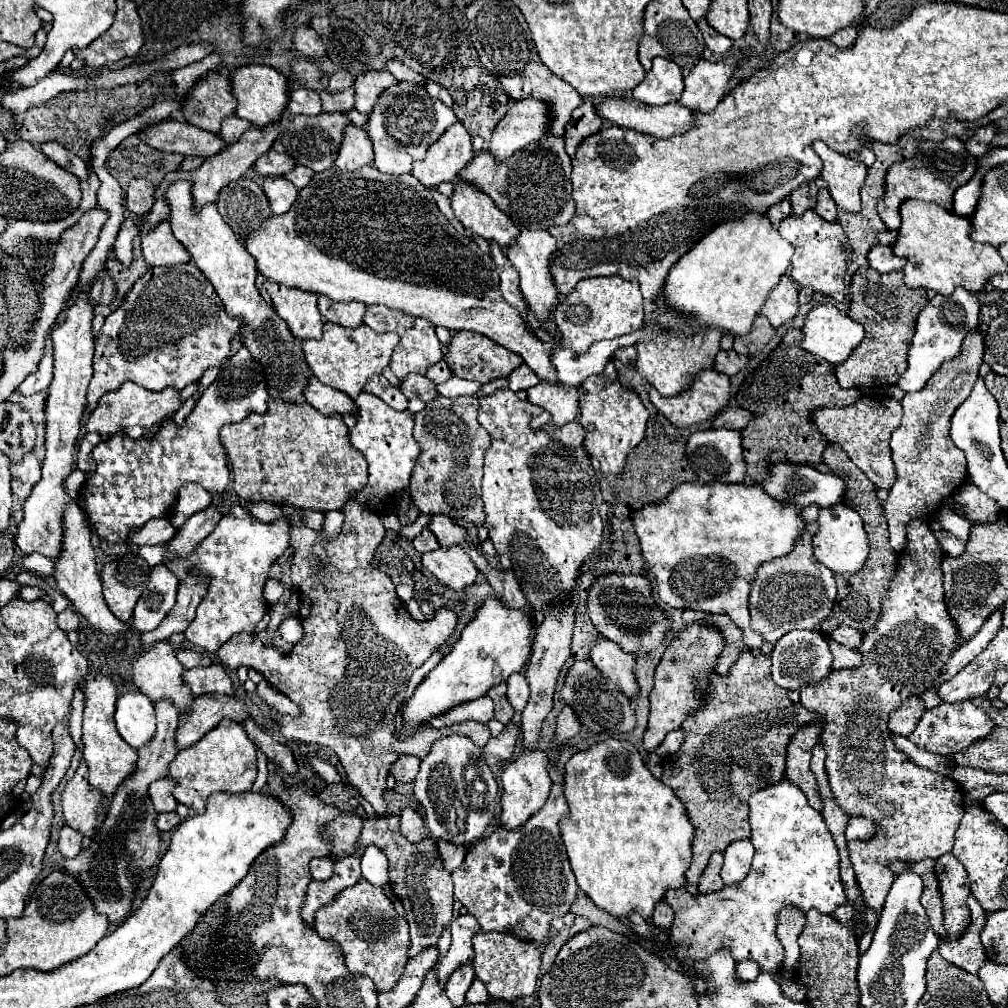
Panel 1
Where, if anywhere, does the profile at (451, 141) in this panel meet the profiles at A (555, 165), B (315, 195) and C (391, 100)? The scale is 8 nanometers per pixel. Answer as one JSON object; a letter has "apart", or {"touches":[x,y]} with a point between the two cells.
{"A":{"touches":[465,166]},"B":{"touches":[420,182]},"C":{"touches":[431,145]}}

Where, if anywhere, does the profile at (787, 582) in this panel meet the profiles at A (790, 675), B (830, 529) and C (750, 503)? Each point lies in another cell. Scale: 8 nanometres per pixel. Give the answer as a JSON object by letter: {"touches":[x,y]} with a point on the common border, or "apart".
{"A":{"touches":[791,630]},"B":{"touches":[813,551]},"C":{"touches":[755,578]}}

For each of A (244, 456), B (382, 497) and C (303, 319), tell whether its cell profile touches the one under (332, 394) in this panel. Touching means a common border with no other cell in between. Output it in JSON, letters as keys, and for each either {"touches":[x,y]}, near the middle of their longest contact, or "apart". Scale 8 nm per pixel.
{"A":{"touches":[320,411]},"B":{"touches":[357,408]},"C":"apart"}

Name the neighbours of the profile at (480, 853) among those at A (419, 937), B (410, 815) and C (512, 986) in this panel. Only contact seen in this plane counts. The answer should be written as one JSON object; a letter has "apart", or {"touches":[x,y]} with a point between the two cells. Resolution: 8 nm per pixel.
{"A":{"touches":[452,886]},"B":"apart","C":{"touches":[511,935]}}

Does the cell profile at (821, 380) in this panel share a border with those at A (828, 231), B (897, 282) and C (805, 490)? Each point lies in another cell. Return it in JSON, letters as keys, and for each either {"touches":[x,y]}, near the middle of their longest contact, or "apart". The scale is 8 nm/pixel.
{"A":"apart","B":{"touches":[844,387]},"C":{"touches":[785,459]}}

